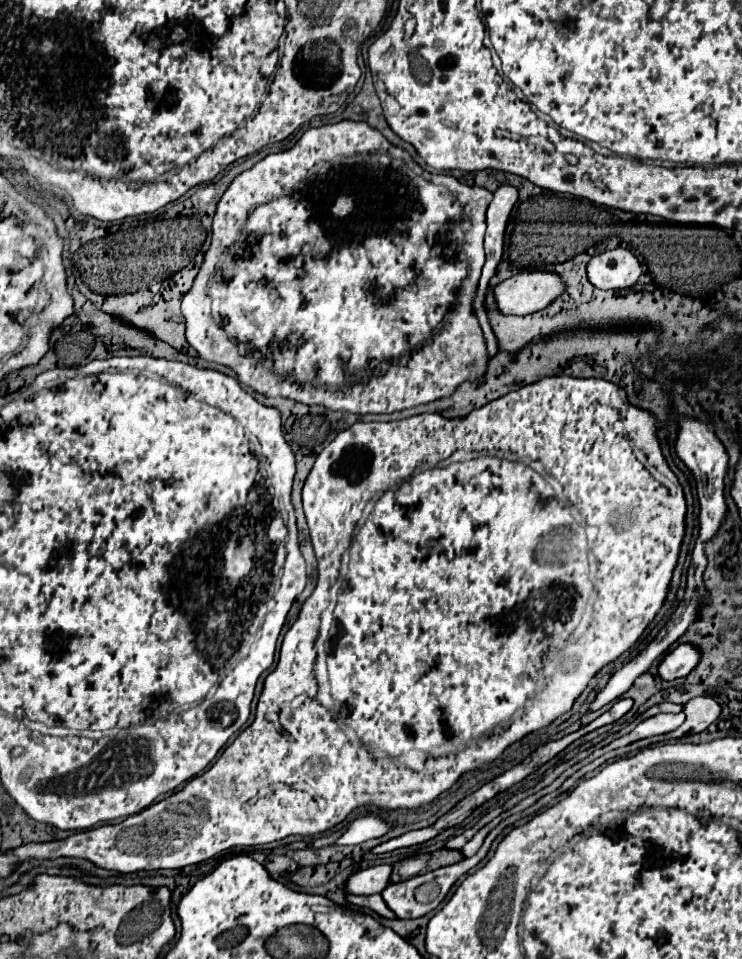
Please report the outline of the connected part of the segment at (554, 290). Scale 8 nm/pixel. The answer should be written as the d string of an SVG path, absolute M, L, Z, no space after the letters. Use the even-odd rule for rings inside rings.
M518 270L512 278L494 288L496 302L504 314L532 314L552 304L564 294L566 284L560 274L548 270Z

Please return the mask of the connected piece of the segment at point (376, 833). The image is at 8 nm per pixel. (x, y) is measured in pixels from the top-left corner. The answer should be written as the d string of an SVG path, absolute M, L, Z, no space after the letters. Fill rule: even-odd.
M362 816L356 818L344 836L336 844L362 844L370 838L380 838L390 830L390 824L384 824L378 816Z

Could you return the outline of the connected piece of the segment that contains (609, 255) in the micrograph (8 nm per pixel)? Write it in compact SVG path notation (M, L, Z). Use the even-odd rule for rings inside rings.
M621 247L606 250L588 262L588 280L602 290L630 288L642 273L638 258Z

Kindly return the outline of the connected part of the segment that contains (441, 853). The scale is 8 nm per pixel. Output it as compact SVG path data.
M442 848L442 850L436 850L432 854L432 860L428 862L428 870L434 870L434 868L440 868L440 866L448 866L448 864L456 864L458 860L462 860L464 854L460 850L448 850L448 848Z

